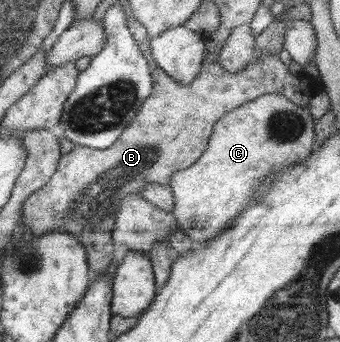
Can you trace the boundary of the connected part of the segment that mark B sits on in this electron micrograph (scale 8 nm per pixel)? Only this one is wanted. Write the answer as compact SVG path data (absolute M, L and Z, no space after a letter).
M206 53L202 59L201 71L189 85L177 83L159 67L152 71L152 80L153 87L149 97L141 104L138 114L129 122L111 147L102 150L73 146L69 153L60 154L57 170L51 180L41 189L31 193L24 202L22 223L25 232L39 238L39 236L45 236L51 228L57 228L75 236L85 248L92 277L104 273L109 263L116 260L115 243L112 242L111 232L123 198L129 194L140 194L141 189L147 184L170 186L173 173L188 169L205 151L214 125L221 117L266 93L284 95L295 105L308 109L309 100L323 90L323 84L317 78L303 72L291 73L275 54L265 54L265 56L260 54L258 59L246 64L241 71L229 73L221 67L217 55Z

